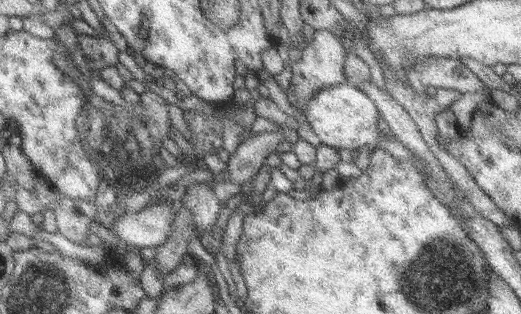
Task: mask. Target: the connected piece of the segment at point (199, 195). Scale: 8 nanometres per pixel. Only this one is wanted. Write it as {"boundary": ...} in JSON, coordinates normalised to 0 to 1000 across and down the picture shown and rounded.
{"boundary":[[[395,583],[369,589],[349,640],[367,662],[378,732],[403,736],[418,710],[428,646],[418,640],[409,602],[399,599]]]}

